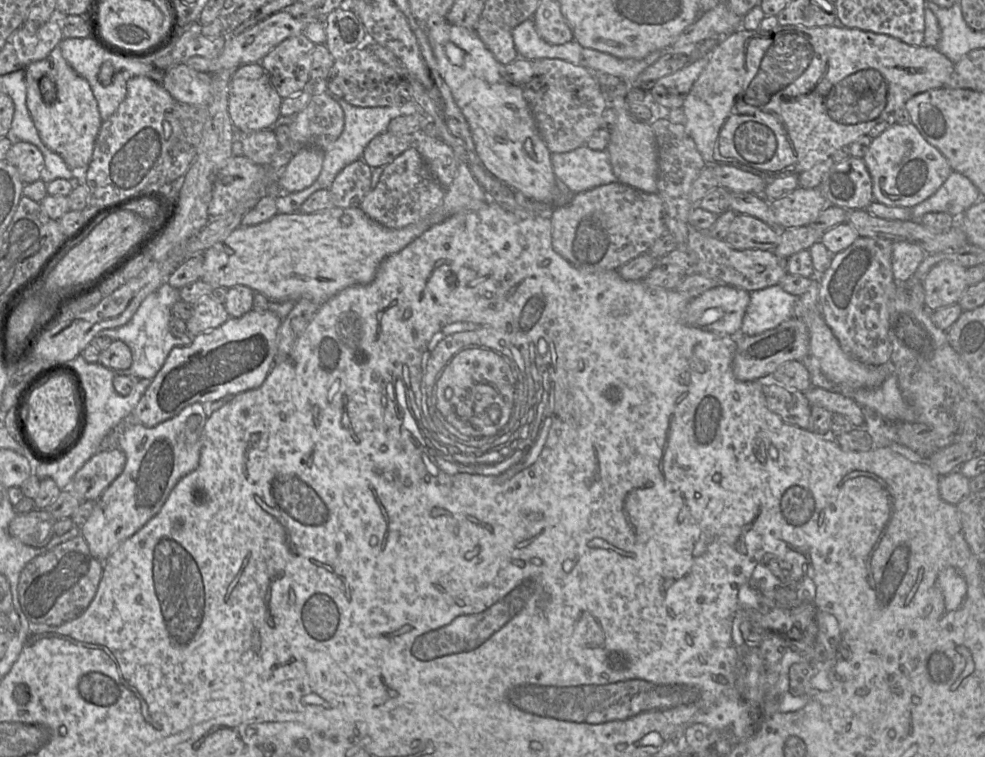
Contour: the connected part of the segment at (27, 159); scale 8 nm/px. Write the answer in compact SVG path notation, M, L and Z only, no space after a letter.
M24 141L14 143L7 152L5 160L16 167L24 185L39 180L45 167L41 151L33 144Z

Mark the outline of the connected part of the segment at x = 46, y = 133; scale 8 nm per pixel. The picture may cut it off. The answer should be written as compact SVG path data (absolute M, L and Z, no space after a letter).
M58 45L46 58L35 61L25 68L25 81L26 105L41 141L60 155L70 169L85 171L92 159L95 141L102 125L98 104L87 80L71 68Z

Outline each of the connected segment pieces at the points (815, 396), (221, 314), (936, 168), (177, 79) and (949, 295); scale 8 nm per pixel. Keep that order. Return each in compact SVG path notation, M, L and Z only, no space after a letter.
M813 386L804 391L804 394L811 407L819 406L827 409L833 414L842 414L856 426L864 424L863 411L851 397L840 392L828 391Z
M211 296L201 299L193 306L193 314L186 321L187 332L192 336L217 328L230 317L224 304L216 302Z
M911 122L895 123L878 137L862 157L872 179L874 200L887 206L912 208L932 196L952 169L943 154L929 144Z
M178 64L165 71L163 88L176 102L191 106L211 103L211 75Z
M949 260L933 266L922 279L924 307L928 311L950 306L959 301L969 287L967 268Z

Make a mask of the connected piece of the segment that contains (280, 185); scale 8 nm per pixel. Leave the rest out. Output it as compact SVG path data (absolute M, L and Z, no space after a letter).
M310 146L300 148L278 175L276 190L294 193L310 187L319 177L323 161L323 150Z

